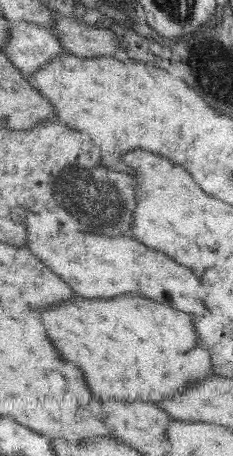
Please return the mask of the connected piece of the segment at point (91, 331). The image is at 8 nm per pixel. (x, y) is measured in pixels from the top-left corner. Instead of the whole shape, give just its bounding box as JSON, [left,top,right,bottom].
[42,293,217,401]

